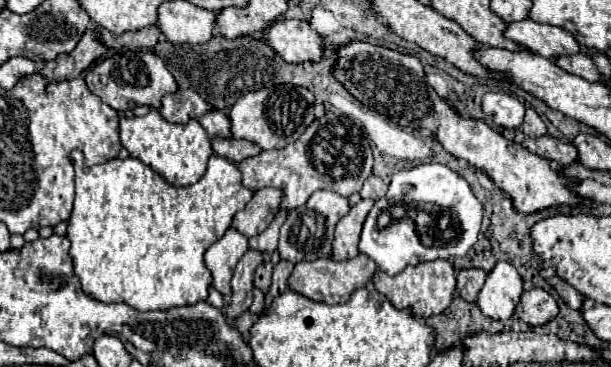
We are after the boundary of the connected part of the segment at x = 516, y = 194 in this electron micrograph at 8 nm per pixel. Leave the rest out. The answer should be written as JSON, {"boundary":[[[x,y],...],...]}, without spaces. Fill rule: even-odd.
{"boundary":[[[352,40],[336,50],[338,60],[332,68],[332,76],[364,106],[376,110],[398,126],[426,128],[436,140],[442,144],[446,152],[450,152],[458,160],[466,160],[474,168],[482,170],[502,192],[506,192],[514,208],[532,214],[548,206],[556,204],[578,204],[580,196],[570,192],[570,178],[562,176],[554,170],[548,160],[532,154],[524,146],[506,140],[500,132],[492,130],[484,120],[464,118],[460,116],[448,100],[442,100],[434,88],[428,84],[426,74],[418,56],[402,54],[384,46],[374,46],[370,42]]]}

